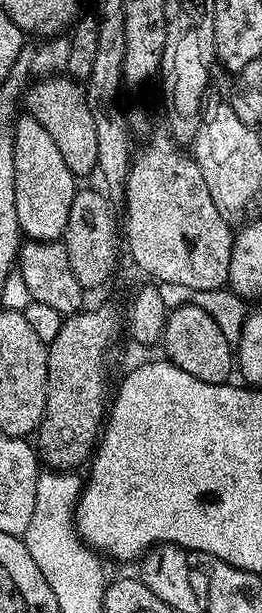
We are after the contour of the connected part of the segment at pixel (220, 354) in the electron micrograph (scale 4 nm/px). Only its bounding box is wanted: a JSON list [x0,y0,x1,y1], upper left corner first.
[163,303,234,384]

